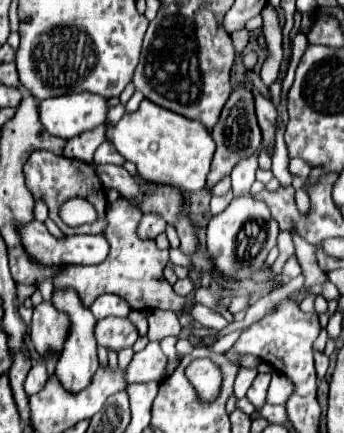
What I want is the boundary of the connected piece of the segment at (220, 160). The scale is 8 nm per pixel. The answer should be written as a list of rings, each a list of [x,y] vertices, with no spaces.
[[[250,86],[234,88],[234,92],[230,94],[230,98],[228,98],[228,102],[226,102],[222,114],[220,114],[218,124],[212,130],[212,138],[216,142],[216,152],[214,152],[212,168],[208,172],[208,186],[204,188],[208,192],[212,192],[216,182],[220,182],[224,176],[228,176],[232,172],[232,166],[236,166],[236,162],[242,162],[244,158],[250,158],[262,146],[262,132],[260,132],[260,126],[256,122],[254,100],[252,100]]]

